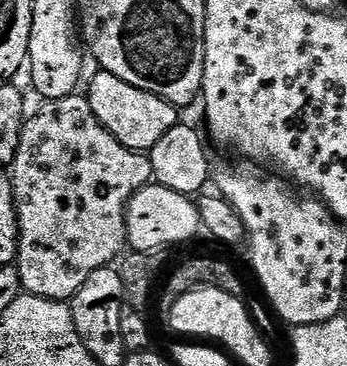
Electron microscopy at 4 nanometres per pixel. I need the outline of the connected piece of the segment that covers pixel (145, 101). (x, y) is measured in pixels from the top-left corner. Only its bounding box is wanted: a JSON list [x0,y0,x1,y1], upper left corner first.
[87,71,179,151]

